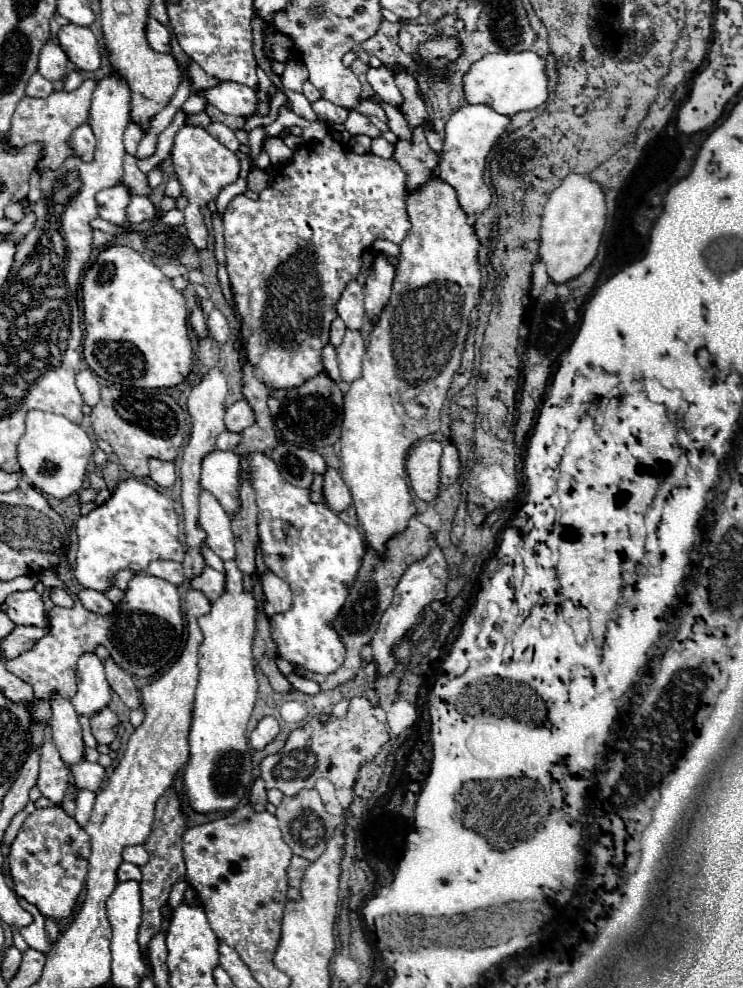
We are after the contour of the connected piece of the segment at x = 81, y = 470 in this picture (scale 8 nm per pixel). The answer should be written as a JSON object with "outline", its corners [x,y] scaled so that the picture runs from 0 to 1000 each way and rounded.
{"outline":[[[40,415],[35,421],[35,437],[24,449],[24,468],[38,488],[73,504],[92,504],[102,500],[116,484],[118,468],[124,464],[124,447],[118,439],[81,419]]]}

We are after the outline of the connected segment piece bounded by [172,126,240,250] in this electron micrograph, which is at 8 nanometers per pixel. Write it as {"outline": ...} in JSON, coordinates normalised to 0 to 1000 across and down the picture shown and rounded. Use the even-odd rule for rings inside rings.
{"outline":[[[248,128],[248,130],[242,130],[242,134],[234,140],[231,166],[234,166],[234,178],[240,180],[240,184],[245,188],[245,198],[250,198],[250,202],[253,202],[253,209],[248,213],[248,221],[250,221],[248,229],[253,233],[253,241],[261,245],[261,249],[266,253],[275,253],[280,247],[280,233],[275,229],[272,209],[291,202],[291,198],[296,196],[296,192],[301,188],[320,182],[323,162],[312,152],[307,152],[301,146],[296,146],[275,130]]]}

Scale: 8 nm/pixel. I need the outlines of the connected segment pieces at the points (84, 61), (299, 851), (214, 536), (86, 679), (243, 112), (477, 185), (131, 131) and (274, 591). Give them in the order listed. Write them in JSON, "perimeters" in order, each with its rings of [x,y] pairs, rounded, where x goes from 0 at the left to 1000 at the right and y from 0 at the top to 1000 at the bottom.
{"perimeters":[[[[89,24],[78,32],[81,47],[89,53],[92,61],[113,73],[127,73],[135,69],[135,47],[121,28]]],[[[406,800],[393,808],[382,808],[371,820],[371,828],[377,832],[382,852],[393,858],[398,866],[406,866],[417,872],[423,872],[436,862],[441,848],[447,848],[450,844],[450,826],[444,826],[436,820],[436,814],[425,804],[425,800]]],[[[269,500],[269,526],[266,530],[277,536],[277,553],[285,555],[299,567],[315,567],[315,540],[310,534],[310,522],[301,518],[296,508],[283,500]]],[[[113,662],[105,668],[102,688],[105,700],[97,704],[94,711],[105,723],[124,727],[148,713],[151,698],[143,690],[140,672],[132,668],[129,662]]],[[[299,83],[296,87],[277,91],[277,99],[285,107],[310,117],[336,119],[345,115],[345,91],[320,83]]],[[[651,105],[622,107],[616,113],[608,115],[608,119],[600,126],[600,140],[598,140],[595,160],[590,166],[590,178],[611,188],[616,196],[616,204],[627,217],[654,213],[662,202],[659,190],[651,186],[651,166],[657,154],[676,138],[684,126],[686,126],[686,117],[668,115],[662,107],[651,107]]],[[[178,123],[170,130],[170,134],[167,134],[167,148],[170,148],[172,156],[178,156],[178,158],[183,156],[183,150],[186,150],[186,144],[191,142],[191,138],[194,138],[194,134],[188,132],[188,128],[183,123]]],[[[358,577],[353,581],[353,595],[358,601],[358,609],[355,609],[355,617],[361,623],[369,623],[374,619],[382,619],[393,613],[393,597],[390,593],[371,583],[369,579]]]]}

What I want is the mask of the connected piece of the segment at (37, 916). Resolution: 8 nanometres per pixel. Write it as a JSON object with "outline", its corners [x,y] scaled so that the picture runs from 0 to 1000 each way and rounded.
{"outline":[[[27,909],[27,915],[32,915],[35,921],[46,925],[46,933],[43,933],[40,937],[24,939],[24,943],[30,945],[30,949],[35,951],[35,955],[38,955],[40,960],[48,960],[48,962],[65,966],[65,964],[67,964],[67,953],[65,953],[65,949],[62,949],[62,941],[59,941],[59,927],[51,923],[48,917],[38,915],[32,909]]]}

